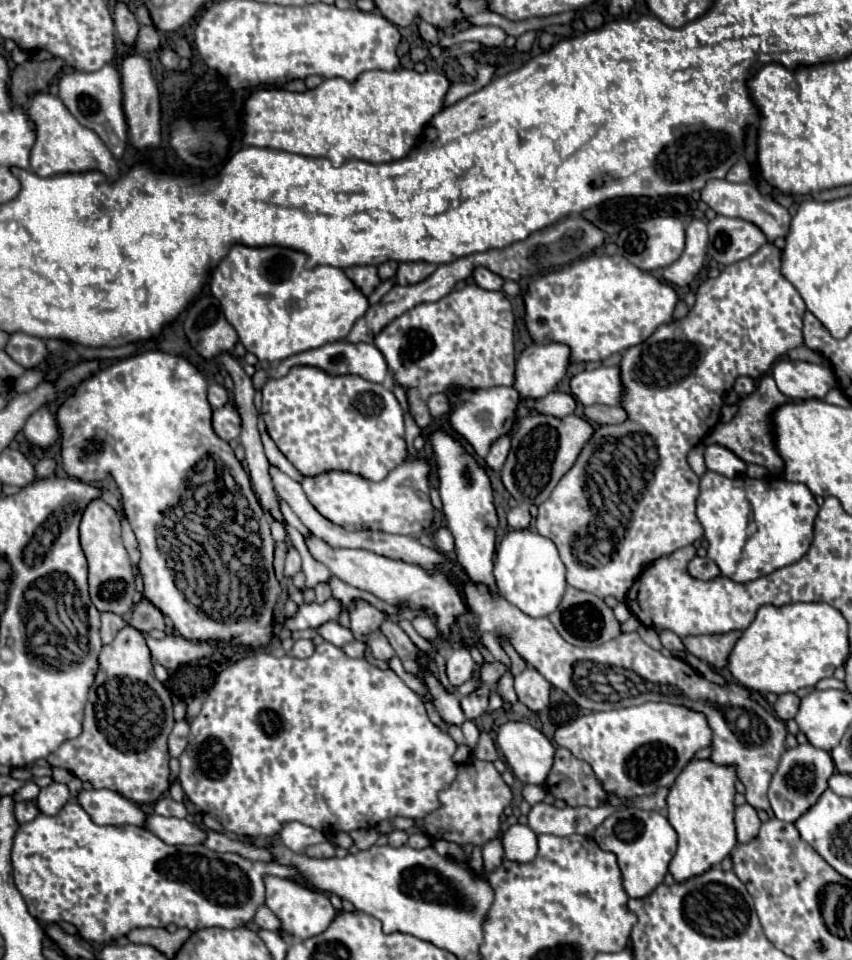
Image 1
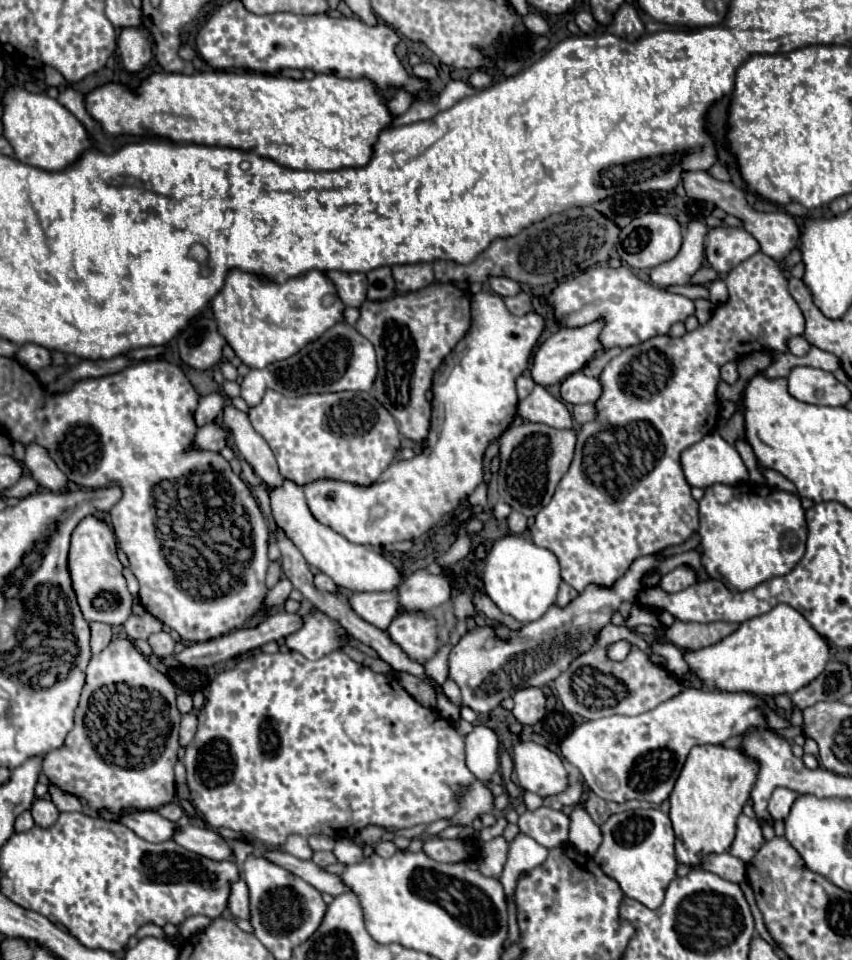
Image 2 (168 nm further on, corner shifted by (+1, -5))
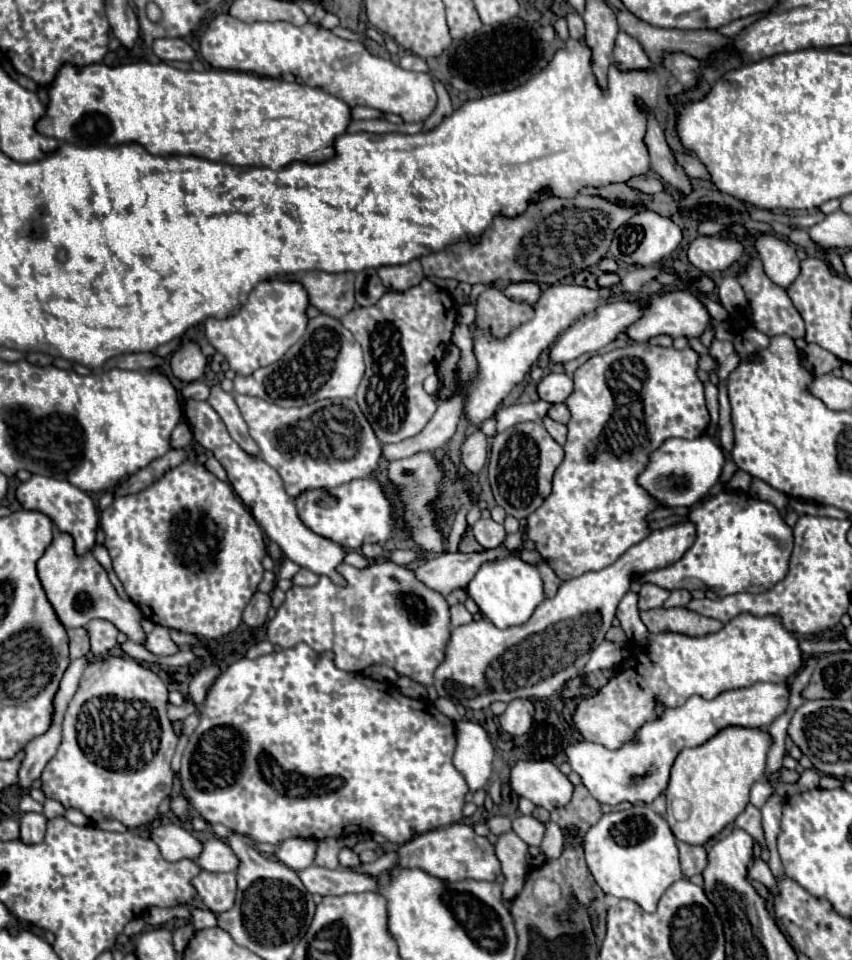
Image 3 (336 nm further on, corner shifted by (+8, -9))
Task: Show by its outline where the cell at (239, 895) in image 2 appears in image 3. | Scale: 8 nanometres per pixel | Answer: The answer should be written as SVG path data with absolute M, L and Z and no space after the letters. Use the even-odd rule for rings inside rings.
M202 870L192 884L196 886L202 902L214 912L222 914L228 912L234 906L236 898L236 874L226 872L226 874L212 874Z

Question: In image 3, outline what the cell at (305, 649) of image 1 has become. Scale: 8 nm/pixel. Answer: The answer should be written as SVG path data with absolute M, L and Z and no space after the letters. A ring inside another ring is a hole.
M388 560L376 562L364 570L346 564L340 566L340 574L348 580L344 588L332 584L328 576L320 576L320 582L310 588L292 586L286 592L286 602L278 608L266 628L266 640L280 648L292 648L304 642L316 652L332 650L336 654L336 666L342 670L364 672L372 664L386 664L424 686L432 684L432 674L440 664L440 658L444 658L444 646L448 644L450 634L450 608L446 598L428 590L422 582L416 582L412 570Z

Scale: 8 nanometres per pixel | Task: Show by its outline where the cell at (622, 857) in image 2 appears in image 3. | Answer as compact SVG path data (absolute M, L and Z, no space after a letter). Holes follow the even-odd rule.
M648 806L604 814L600 822L586 832L584 852L586 864L604 894L632 900L646 912L654 912L664 890L682 878L676 838L668 822Z

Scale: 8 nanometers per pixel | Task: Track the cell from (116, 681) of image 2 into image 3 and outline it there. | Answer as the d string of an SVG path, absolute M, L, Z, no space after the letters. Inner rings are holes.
M108 656L108 658L94 658L86 664L82 678L80 678L80 686L74 694L74 698L70 700L66 714L64 714L64 722L62 722L62 742L60 748L56 752L56 756L46 764L44 772L42 772L42 792L46 794L46 798L54 798L58 802L64 804L64 808L76 808L80 810L84 816L88 816L90 820L102 820L102 818L114 818L120 820L124 826L128 828L140 828L150 824L156 816L158 816L158 806L160 802L172 792L172 780L174 780L174 772L170 768L170 760L174 756L178 744L178 736L172 728L172 722L168 720L168 690L166 684L148 668L144 668L140 662L136 662L130 656Z

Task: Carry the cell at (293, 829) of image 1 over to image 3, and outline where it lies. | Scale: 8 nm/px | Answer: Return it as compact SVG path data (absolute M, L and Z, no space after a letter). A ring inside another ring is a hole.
M290 838L284 840L276 858L286 864L292 870L304 870L312 864L316 854L316 842L314 840L304 840L304 838Z

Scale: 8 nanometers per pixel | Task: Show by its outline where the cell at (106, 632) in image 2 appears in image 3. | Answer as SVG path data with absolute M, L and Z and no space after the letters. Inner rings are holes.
M72 628L72 630L68 630L68 636L70 636L70 656L72 656L72 660L82 658L90 652L90 636L88 636L86 628Z

